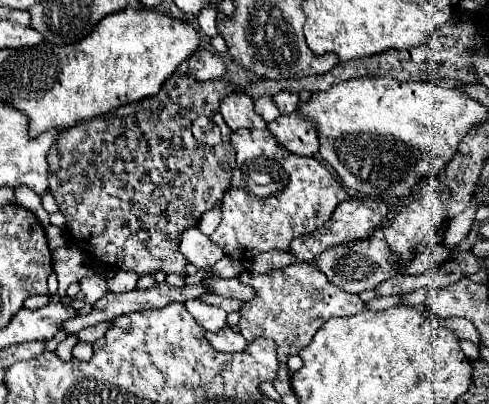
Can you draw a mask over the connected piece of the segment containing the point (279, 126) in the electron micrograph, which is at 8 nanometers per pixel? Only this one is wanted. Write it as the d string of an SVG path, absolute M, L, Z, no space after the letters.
M290 113L268 123L268 131L276 137L276 143L294 155L314 155L318 151L318 133L310 121L302 115Z

